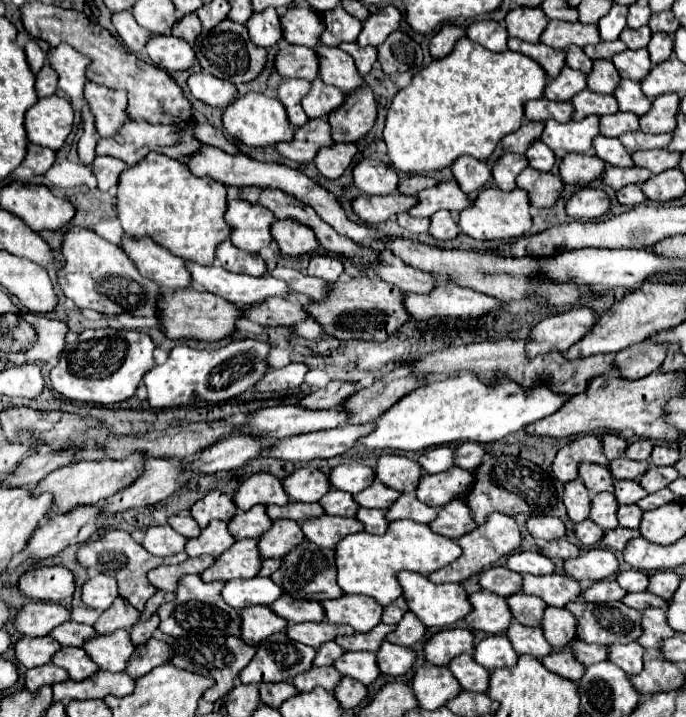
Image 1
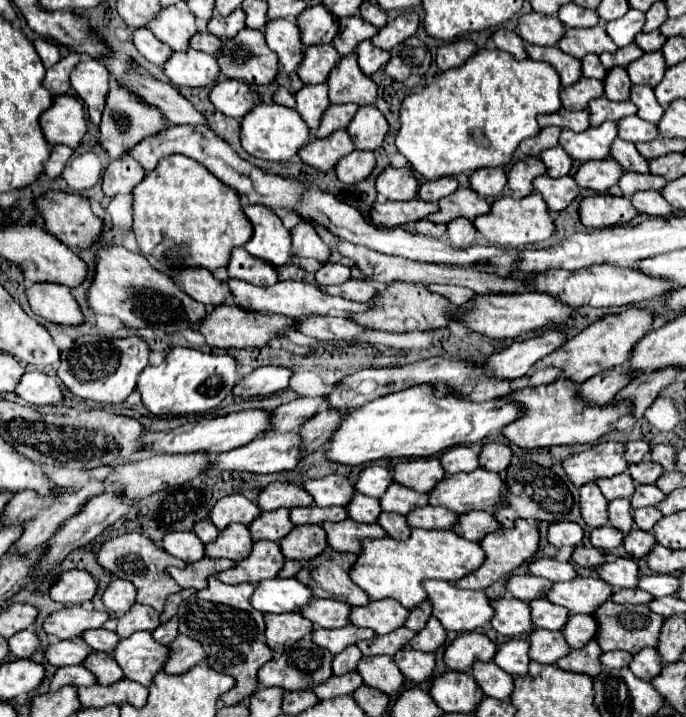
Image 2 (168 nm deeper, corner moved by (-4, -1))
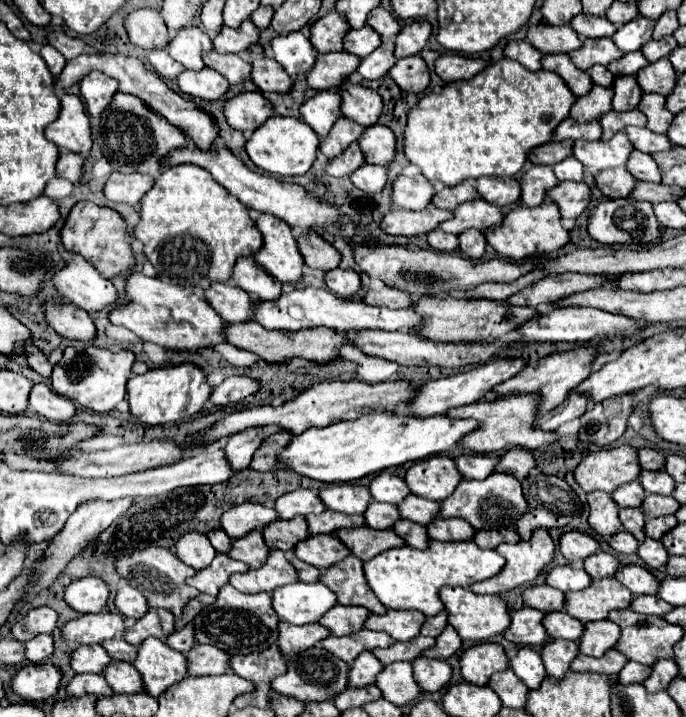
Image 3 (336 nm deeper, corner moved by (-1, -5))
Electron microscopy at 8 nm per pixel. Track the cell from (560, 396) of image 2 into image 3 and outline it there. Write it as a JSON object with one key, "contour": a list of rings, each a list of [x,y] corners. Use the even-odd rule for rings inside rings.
{"contour":[[[516,394],[508,396],[504,400],[494,400],[494,402],[474,402],[462,408],[454,408],[448,412],[452,418],[474,418],[480,422],[480,428],[460,442],[464,448],[470,448],[478,454],[490,454],[490,452],[502,452],[514,446],[526,448],[526,450],[538,450],[546,448],[548,444],[558,442],[558,432],[544,432],[532,428],[538,416],[538,406],[540,406],[540,394]]]}

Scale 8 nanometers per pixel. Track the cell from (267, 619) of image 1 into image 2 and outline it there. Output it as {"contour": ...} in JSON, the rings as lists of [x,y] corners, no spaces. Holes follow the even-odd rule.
{"contour":[[[289,612],[289,614],[265,614],[267,620],[267,646],[279,654],[283,652],[285,644],[289,642],[297,642],[303,636],[313,632],[313,624],[311,620],[303,618],[299,612]]]}

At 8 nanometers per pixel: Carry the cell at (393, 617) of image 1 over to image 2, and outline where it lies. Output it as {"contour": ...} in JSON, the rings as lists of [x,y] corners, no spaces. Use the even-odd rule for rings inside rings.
{"contour":[[[423,602],[419,608],[413,608],[411,610],[411,616],[407,618],[407,628],[413,630],[413,632],[419,632],[425,628],[427,620],[431,618],[431,604],[429,602]]]}

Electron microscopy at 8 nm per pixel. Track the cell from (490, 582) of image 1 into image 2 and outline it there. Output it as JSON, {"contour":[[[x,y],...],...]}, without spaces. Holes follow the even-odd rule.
{"contour":[[[513,576],[507,582],[507,592],[523,602],[531,602],[537,598],[543,598],[547,590],[553,586],[551,580],[537,578],[537,576]]]}

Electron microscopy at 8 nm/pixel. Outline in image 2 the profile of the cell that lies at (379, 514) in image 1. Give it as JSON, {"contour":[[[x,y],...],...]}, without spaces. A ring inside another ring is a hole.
{"contour":[[[383,512],[383,516],[379,516],[377,520],[391,538],[395,540],[407,540],[411,536],[411,526],[407,524],[407,518],[405,516],[399,516],[399,514],[389,514],[389,512]]]}

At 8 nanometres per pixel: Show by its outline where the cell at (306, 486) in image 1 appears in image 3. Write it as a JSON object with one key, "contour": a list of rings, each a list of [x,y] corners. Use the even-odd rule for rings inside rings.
{"contour":[[[328,484],[318,496],[328,510],[344,514],[364,514],[372,500],[368,488],[360,484]]]}

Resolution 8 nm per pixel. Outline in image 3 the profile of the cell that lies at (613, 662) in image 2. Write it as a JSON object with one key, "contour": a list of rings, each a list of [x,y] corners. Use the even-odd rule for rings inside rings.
{"contour":[[[628,660],[628,664],[620,670],[620,682],[622,684],[642,684],[644,678],[648,678],[648,674],[650,674],[650,666]]]}

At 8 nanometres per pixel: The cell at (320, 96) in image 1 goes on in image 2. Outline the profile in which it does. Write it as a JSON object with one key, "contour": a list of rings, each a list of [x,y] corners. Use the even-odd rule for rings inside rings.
{"contour":[[[331,104],[331,108],[327,108],[327,114],[323,114],[321,126],[317,130],[317,138],[327,138],[329,134],[337,132],[337,130],[345,130],[347,124],[353,120],[357,112],[355,104]]]}

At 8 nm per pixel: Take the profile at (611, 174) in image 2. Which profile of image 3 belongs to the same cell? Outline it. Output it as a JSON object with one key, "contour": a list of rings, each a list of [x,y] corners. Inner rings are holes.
{"contour":[[[608,168],[608,172],[598,172],[594,182],[606,198],[624,198],[630,194],[636,180],[624,168]]]}

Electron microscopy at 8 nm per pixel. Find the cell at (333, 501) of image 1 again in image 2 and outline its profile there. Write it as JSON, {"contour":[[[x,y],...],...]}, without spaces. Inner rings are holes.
{"contour":[[[355,494],[355,498],[351,500],[351,504],[347,506],[349,516],[355,518],[355,522],[365,522],[365,524],[373,524],[377,522],[381,510],[381,504],[377,498],[369,498],[365,494]]]}

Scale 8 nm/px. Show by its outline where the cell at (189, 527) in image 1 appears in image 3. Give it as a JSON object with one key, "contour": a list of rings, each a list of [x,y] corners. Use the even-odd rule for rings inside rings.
{"contour":[[[212,530],[212,532],[206,532],[206,536],[218,554],[224,554],[230,550],[230,538],[226,536],[224,530]]]}

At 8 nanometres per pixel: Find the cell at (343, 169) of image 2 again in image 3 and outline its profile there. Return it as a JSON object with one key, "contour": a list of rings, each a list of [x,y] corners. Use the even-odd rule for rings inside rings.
{"contour":[[[364,164],[364,168],[358,168],[350,176],[352,184],[368,194],[380,192],[386,186],[386,168],[384,166],[374,166],[374,164]]]}

